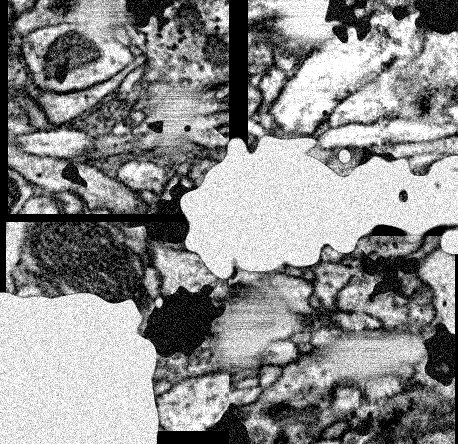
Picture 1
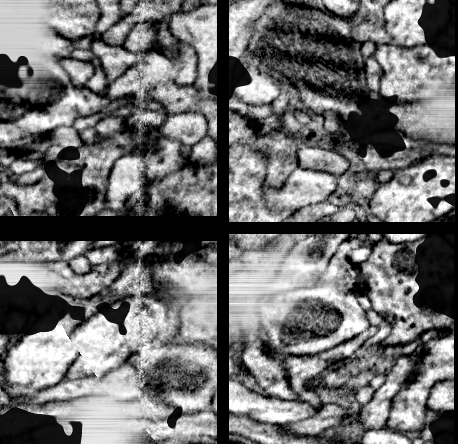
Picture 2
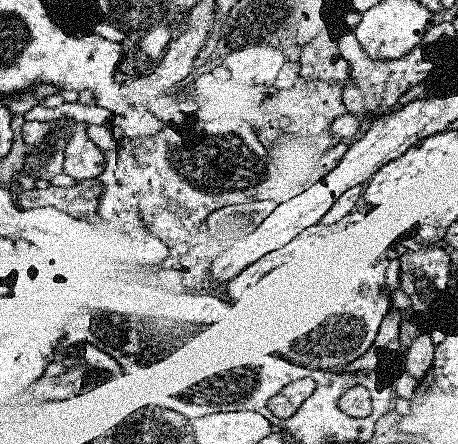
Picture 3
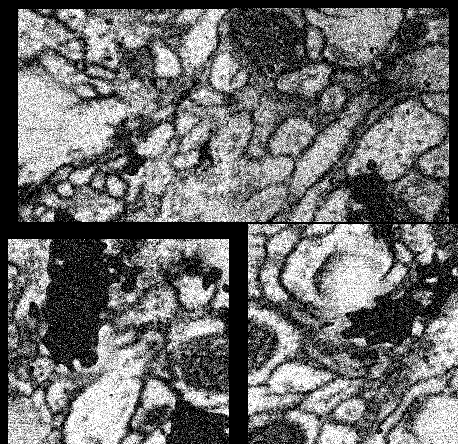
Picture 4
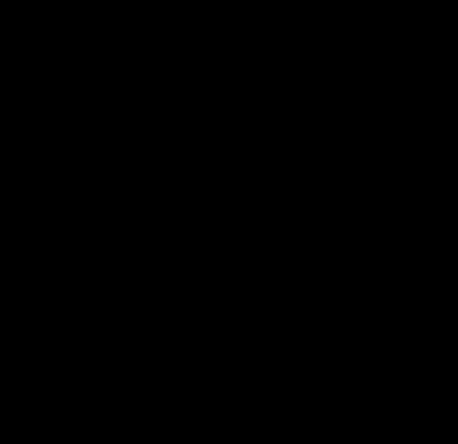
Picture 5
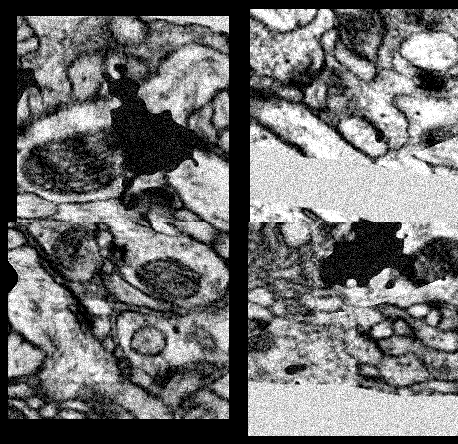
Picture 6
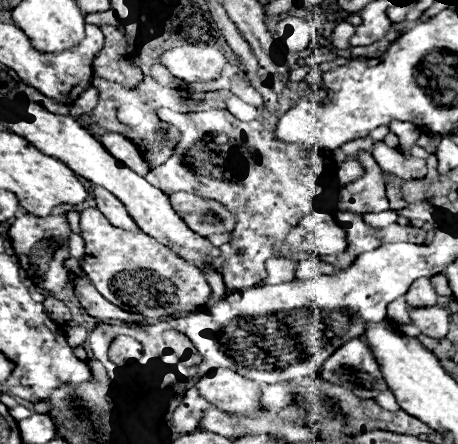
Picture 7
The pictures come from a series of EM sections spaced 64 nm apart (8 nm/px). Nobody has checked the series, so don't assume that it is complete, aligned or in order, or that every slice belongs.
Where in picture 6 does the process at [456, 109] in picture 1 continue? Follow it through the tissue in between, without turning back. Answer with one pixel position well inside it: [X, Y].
[22, 206]

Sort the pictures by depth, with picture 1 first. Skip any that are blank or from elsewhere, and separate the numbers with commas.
1, 2, 4, 6, 7, 3

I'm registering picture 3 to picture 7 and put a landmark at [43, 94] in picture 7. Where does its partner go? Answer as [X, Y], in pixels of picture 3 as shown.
[401, 96]

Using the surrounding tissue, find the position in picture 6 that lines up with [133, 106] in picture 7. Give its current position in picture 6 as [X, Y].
[366, 91]

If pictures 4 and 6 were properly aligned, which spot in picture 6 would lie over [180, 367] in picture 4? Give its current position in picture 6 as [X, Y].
[114, 161]

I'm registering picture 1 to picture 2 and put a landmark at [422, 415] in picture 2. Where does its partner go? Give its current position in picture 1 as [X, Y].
[185, 148]

